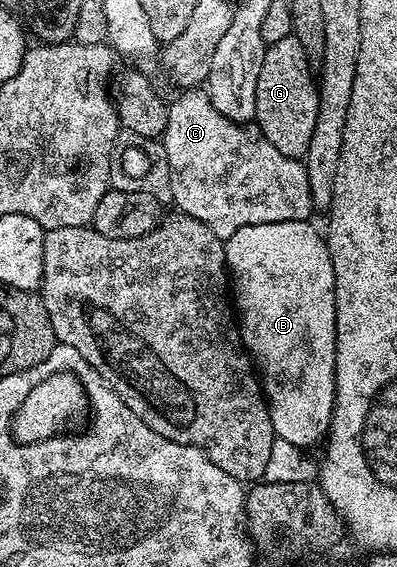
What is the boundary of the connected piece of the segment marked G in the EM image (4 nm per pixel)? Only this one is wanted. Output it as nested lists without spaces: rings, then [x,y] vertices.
[[[294,36],[277,40],[267,47],[261,64],[261,76],[257,76],[257,104],[254,125],[267,140],[287,157],[302,159],[313,136],[313,124],[317,124],[319,92],[316,79],[305,60],[305,48]]]

